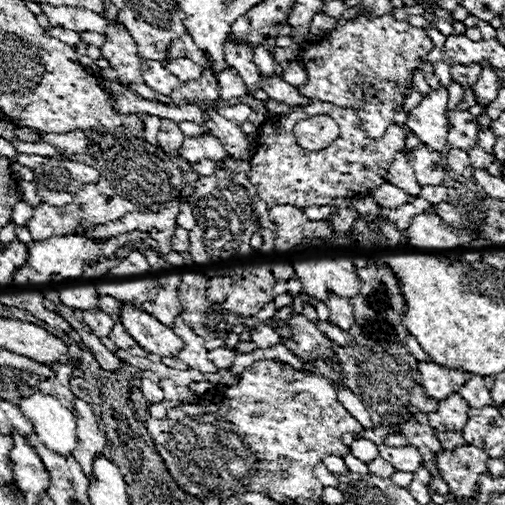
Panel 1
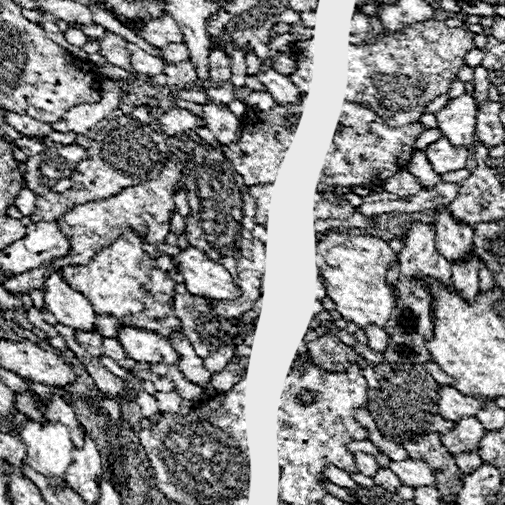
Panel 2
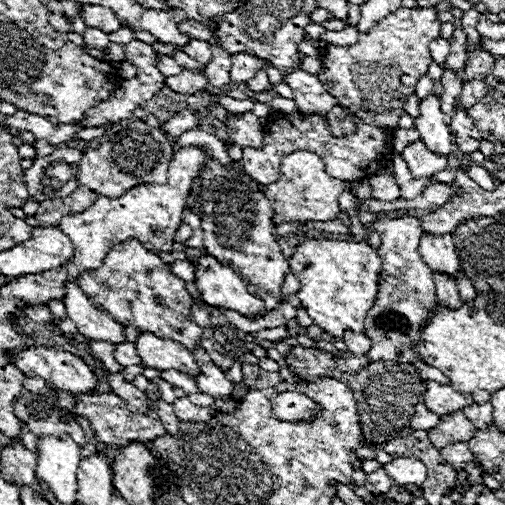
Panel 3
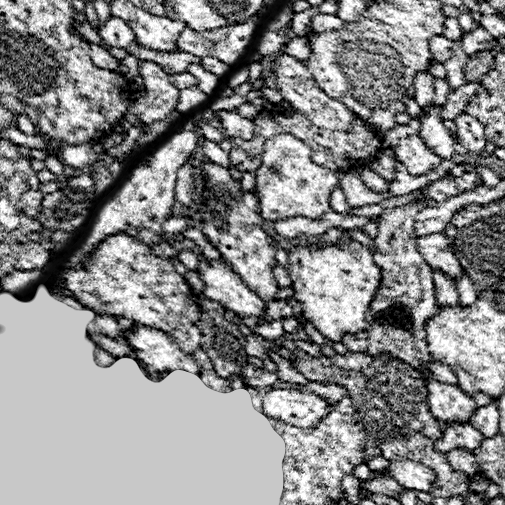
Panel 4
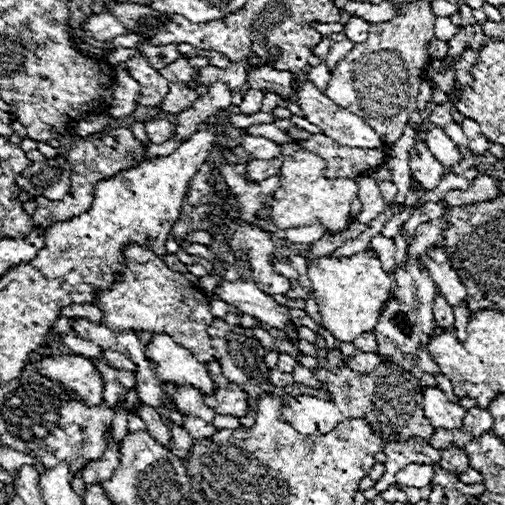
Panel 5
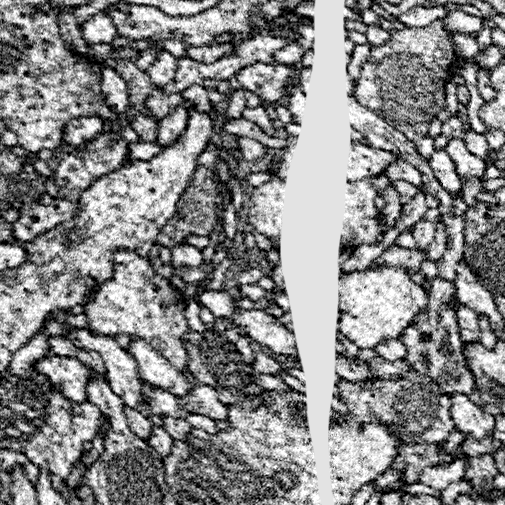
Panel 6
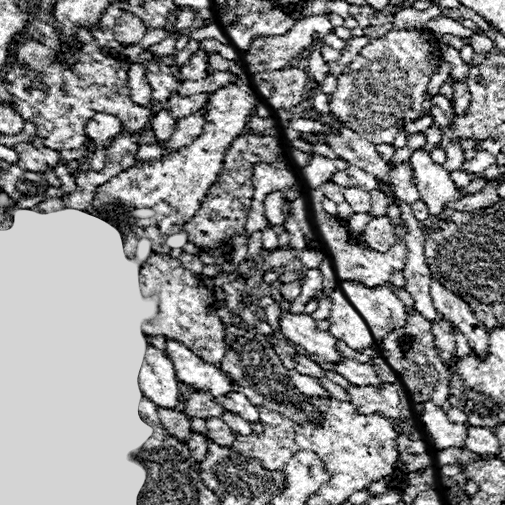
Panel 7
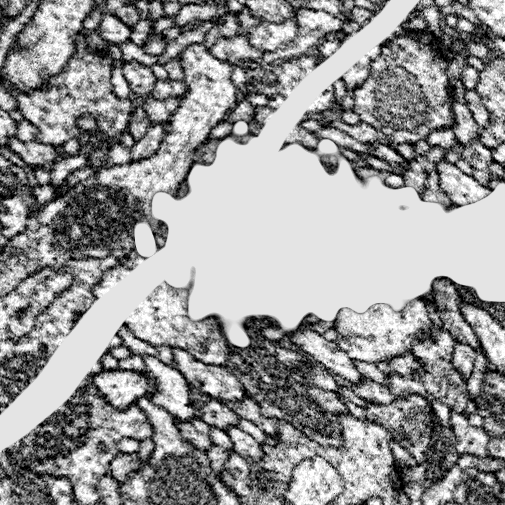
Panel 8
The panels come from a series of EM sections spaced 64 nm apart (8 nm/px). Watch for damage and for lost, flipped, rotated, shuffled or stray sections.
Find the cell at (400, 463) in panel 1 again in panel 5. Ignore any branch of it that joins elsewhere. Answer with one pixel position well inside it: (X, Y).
(413, 476)

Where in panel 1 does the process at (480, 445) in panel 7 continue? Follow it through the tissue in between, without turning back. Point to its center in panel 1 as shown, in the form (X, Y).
(474, 392)

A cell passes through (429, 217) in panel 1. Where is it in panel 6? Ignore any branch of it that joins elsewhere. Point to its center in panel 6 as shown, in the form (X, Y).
(469, 290)

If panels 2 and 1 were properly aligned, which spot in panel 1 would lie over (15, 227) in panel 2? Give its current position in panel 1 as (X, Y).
(18, 245)

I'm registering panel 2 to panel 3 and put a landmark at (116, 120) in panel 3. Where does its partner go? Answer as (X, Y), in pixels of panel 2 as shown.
(104, 118)

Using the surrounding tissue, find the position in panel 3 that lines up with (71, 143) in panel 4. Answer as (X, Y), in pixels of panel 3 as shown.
(52, 124)

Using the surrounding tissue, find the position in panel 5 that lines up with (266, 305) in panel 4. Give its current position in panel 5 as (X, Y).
(275, 301)

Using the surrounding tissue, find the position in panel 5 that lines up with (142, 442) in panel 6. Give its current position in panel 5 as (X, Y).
(168, 450)

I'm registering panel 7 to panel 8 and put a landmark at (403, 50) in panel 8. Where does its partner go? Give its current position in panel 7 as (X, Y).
(396, 46)

